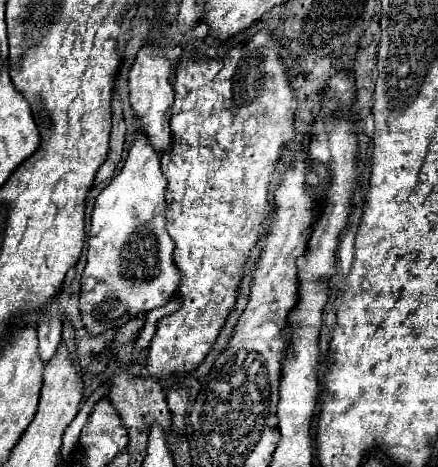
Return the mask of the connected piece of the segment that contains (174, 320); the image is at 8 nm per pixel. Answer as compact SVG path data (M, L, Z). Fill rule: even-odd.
M259 30L257 34L251 36L251 40L247 44L231 48L223 58L183 56L179 60L177 70L175 70L175 84L173 84L175 86L175 102L173 102L173 108L171 108L171 146L163 152L169 158L161 158L161 168L163 168L167 180L169 180L167 196L165 196L167 206L169 206L167 232L175 242L173 258L175 258L175 264L177 264L177 268L181 272L181 282L179 282L179 288L177 288L177 296L183 300L183 304L175 314L161 318L159 324L157 324L157 332L155 332L153 340L151 340L149 356L147 356L147 372L153 378L159 378L159 376L161 378L171 378L171 376L177 376L177 374L183 374L183 372L191 372L193 368L197 368L203 362L203 358L211 350L219 330L223 328L229 310L235 304L237 286L239 286L239 280L241 280L241 276L245 272L245 264L247 264L247 260L251 256L251 250L257 246L257 240L261 236L261 230L263 230L267 218L273 212L273 206L269 206L269 198L267 198L269 196L269 182L271 182L271 174L275 172L275 164L281 158L281 150L287 148L287 144L295 142L295 112L297 112L297 96L293 96L293 88L291 88L291 82L287 78L287 66L285 66L283 58L279 56L279 50L281 50L281 46L275 42L275 38L269 36L269 32Z

